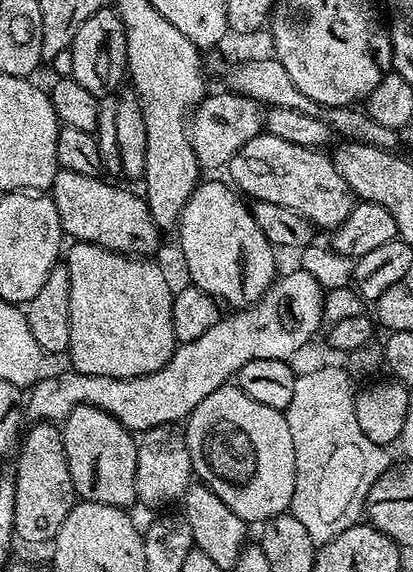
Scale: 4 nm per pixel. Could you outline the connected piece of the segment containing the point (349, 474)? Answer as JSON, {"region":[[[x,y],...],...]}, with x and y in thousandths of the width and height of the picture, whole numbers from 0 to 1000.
{"region":[[[785,638],[777,645],[751,647],[748,652],[734,654],[729,650],[712,670],[712,698],[702,698],[697,713],[688,722],[692,740],[702,740],[702,767],[712,767],[712,816],[717,818],[702,895],[717,902],[722,914],[731,914],[731,921],[741,921],[741,928],[751,928],[758,946],[768,949],[782,949],[828,935],[828,928],[838,928],[852,918],[864,916],[884,902],[896,851],[906,851],[906,844],[939,822],[944,811],[942,787],[915,774],[896,774],[896,767],[886,767],[886,760],[877,760],[877,747],[867,747],[867,726],[857,726],[864,682],[852,680],[852,673],[857,673],[855,661],[845,659],[840,643],[826,640],[821,645],[814,638]]]}

